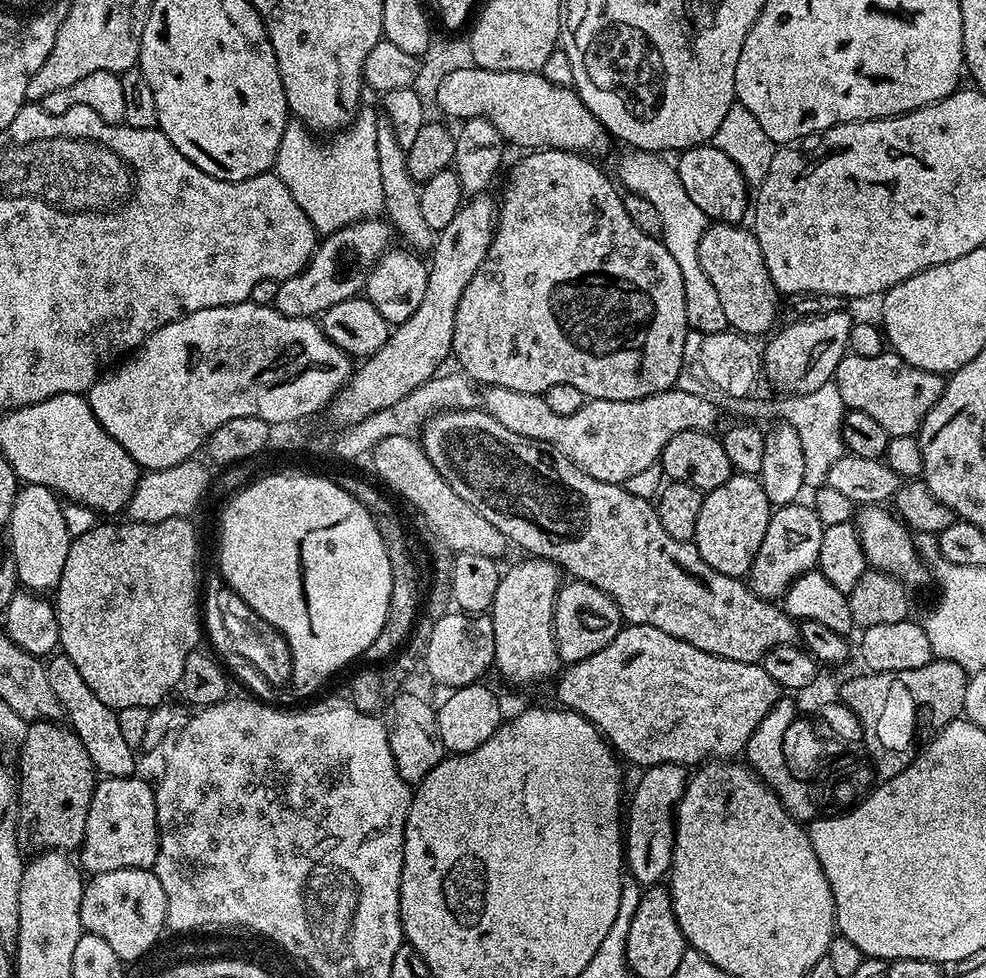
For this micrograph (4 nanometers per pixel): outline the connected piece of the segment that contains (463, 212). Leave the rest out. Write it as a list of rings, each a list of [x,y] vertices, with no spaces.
[[[481,194],[479,196],[473,196],[467,201],[460,209],[458,214],[454,214],[454,218],[450,221],[450,226],[446,226],[435,237],[435,244],[430,253],[430,267],[428,270],[428,281],[426,282],[426,294],[422,294],[422,302],[418,306],[418,310],[414,310],[414,314],[410,314],[410,318],[406,318],[404,324],[397,324],[388,333],[388,340],[382,346],[382,350],[378,350],[373,356],[367,357],[363,361],[364,364],[355,369],[352,375],[349,376],[347,384],[337,392],[336,397],[332,400],[330,405],[330,413],[332,412],[331,423],[336,426],[345,426],[362,422],[364,418],[370,418],[378,410],[382,410],[384,407],[392,406],[394,402],[398,402],[399,399],[406,398],[412,390],[418,386],[422,386],[424,382],[433,376],[437,375],[441,371],[440,363],[444,359],[449,359],[452,351],[452,339],[454,338],[454,318],[456,317],[456,311],[458,310],[458,302],[462,302],[462,290],[466,290],[466,286],[470,286],[470,278],[474,278],[474,274],[478,272],[478,266],[482,266],[482,262],[486,258],[488,253],[488,247],[492,241],[492,234],[496,230],[496,214],[498,211],[498,204],[495,199],[491,200],[491,195]]]

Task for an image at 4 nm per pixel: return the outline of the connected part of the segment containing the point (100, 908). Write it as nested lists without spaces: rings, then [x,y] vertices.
[[[127,868],[126,870],[110,870],[95,873],[85,883],[80,907],[80,927],[87,935],[103,938],[114,954],[118,954],[121,962],[147,957],[148,953],[161,943],[166,922],[167,904],[166,890],[162,890],[162,882],[158,882],[155,871],[147,868]]]

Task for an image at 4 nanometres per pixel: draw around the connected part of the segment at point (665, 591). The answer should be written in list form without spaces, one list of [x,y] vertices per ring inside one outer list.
[[[479,407],[439,411],[429,417],[423,427],[429,429],[430,432],[421,429],[418,435],[420,447],[423,448],[426,458],[430,458],[430,462],[434,462],[434,470],[438,470],[438,474],[442,474],[442,478],[446,478],[446,482],[450,482],[450,486],[454,486],[454,491],[461,498],[466,498],[466,502],[470,502],[470,506],[474,506],[474,510],[478,510],[478,514],[482,514],[482,518],[487,518],[494,526],[498,526],[498,530],[502,530],[504,537],[515,547],[517,544],[518,547],[525,548],[528,551],[525,553],[532,556],[541,556],[544,560],[552,560],[569,577],[586,582],[590,586],[598,586],[598,590],[610,594],[610,598],[614,598],[614,602],[618,606],[621,617],[628,624],[654,626],[682,642],[690,642],[690,646],[694,646],[698,650],[706,650],[708,654],[746,664],[761,663],[764,655],[770,650],[774,650],[774,646],[797,643],[797,621],[793,620],[779,603],[763,600],[760,595],[752,591],[743,579],[727,576],[718,570],[714,570],[714,566],[710,566],[710,562],[706,562],[706,558],[702,558],[702,554],[698,554],[695,543],[670,538],[670,534],[666,534],[666,530],[662,527],[662,522],[658,518],[652,500],[638,498],[619,484],[611,484],[610,482],[602,482],[598,478],[590,478],[590,474],[583,472],[573,460],[566,458],[566,454],[557,452],[555,448],[549,448],[547,444],[540,440],[522,438],[522,434],[513,434],[512,431],[506,430],[506,426],[502,426],[502,422],[498,422],[491,414]]]

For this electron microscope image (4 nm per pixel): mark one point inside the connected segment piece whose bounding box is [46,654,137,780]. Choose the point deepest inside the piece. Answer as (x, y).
(95, 724)

